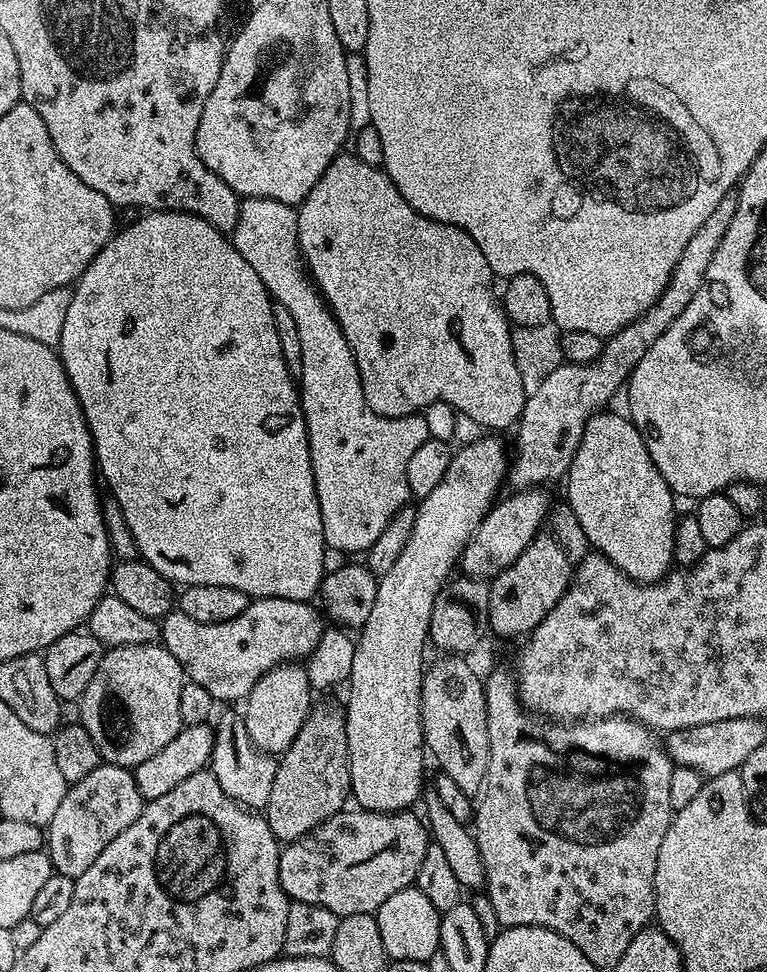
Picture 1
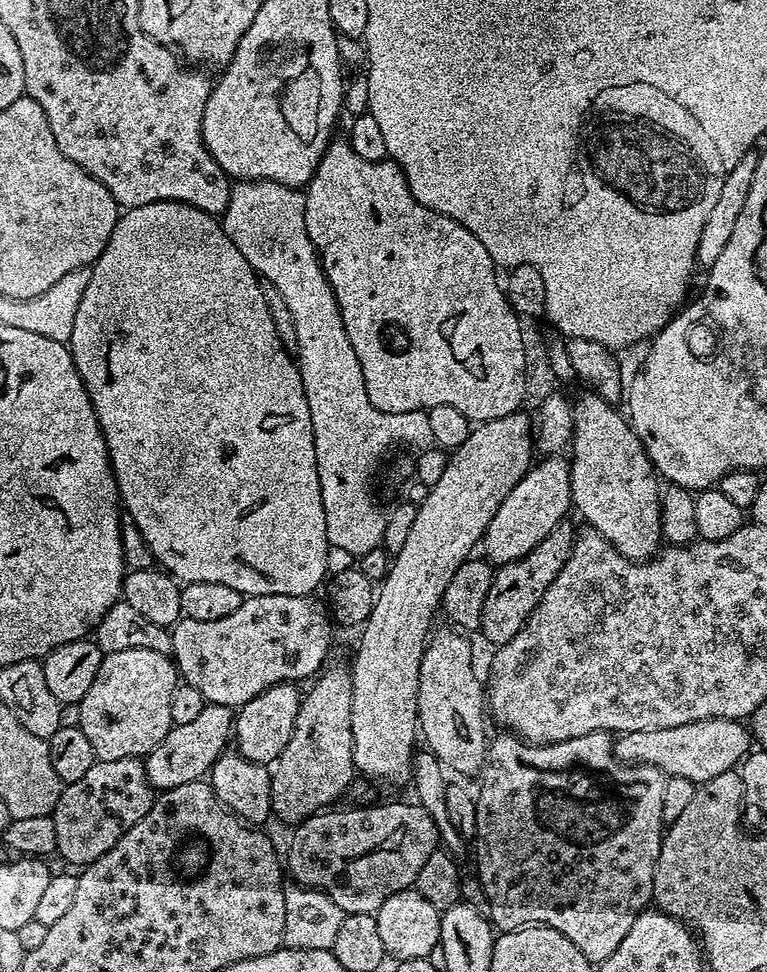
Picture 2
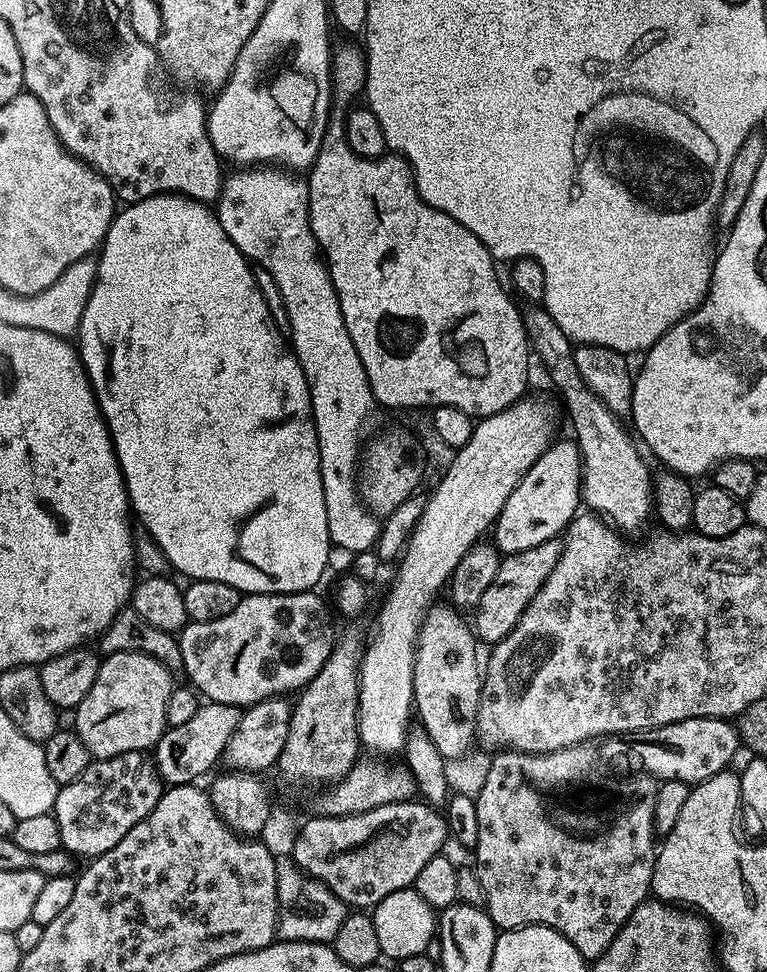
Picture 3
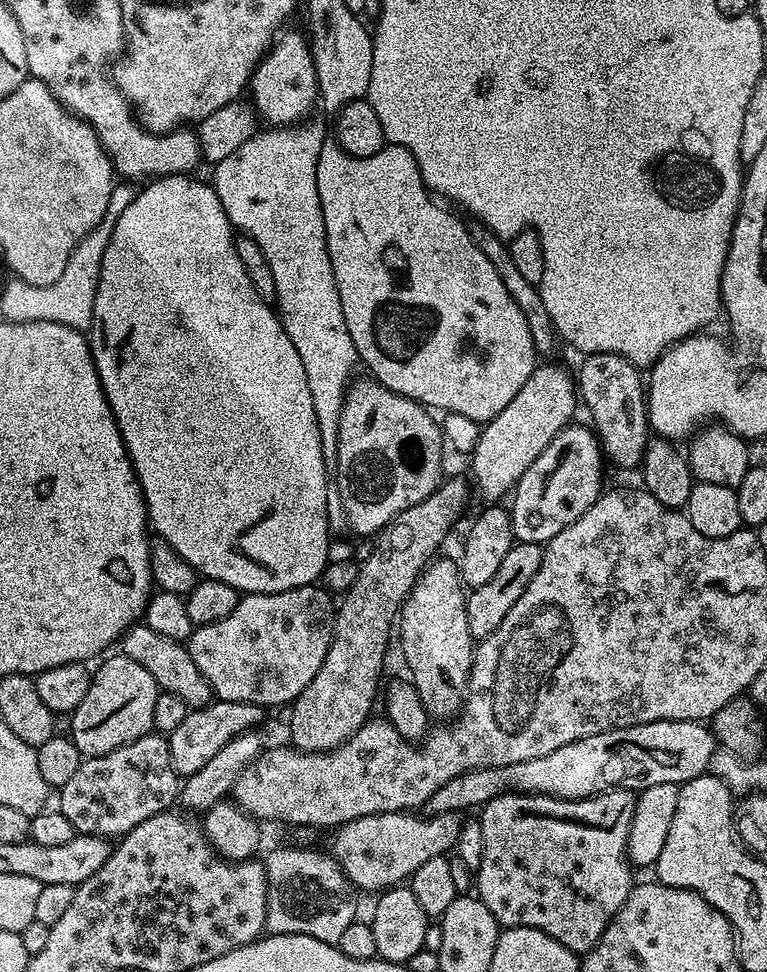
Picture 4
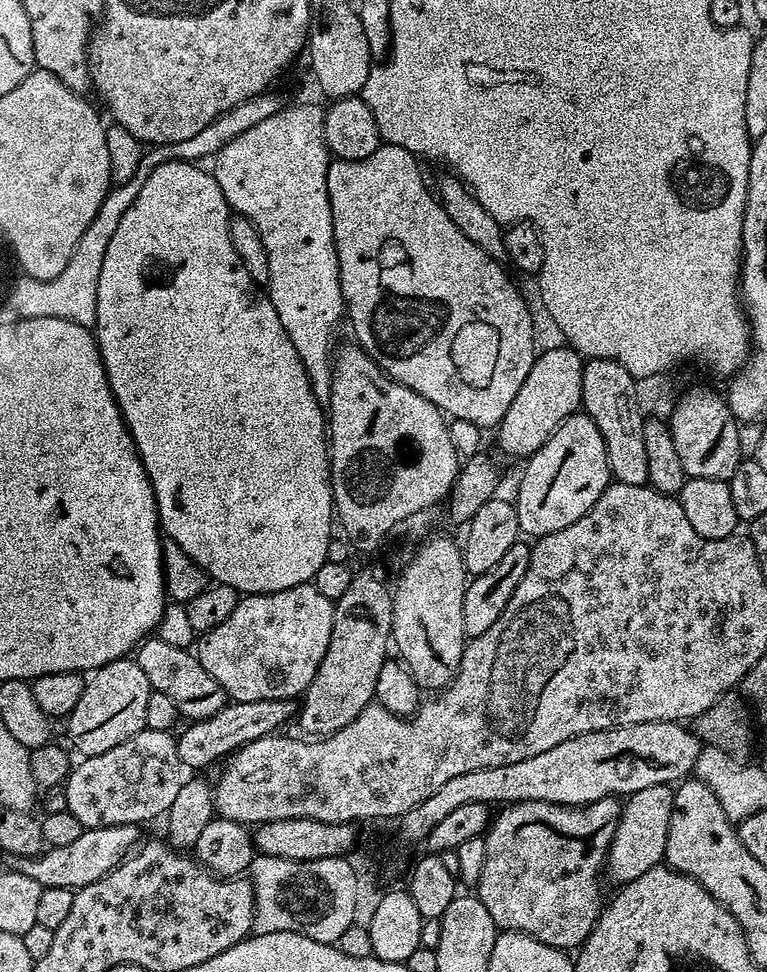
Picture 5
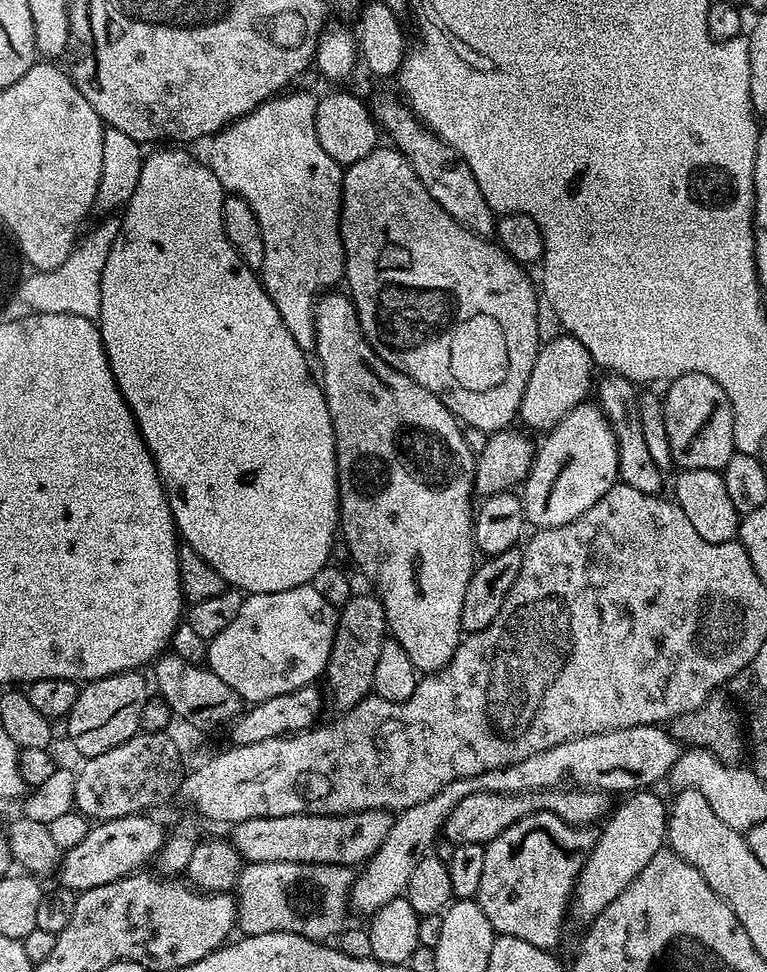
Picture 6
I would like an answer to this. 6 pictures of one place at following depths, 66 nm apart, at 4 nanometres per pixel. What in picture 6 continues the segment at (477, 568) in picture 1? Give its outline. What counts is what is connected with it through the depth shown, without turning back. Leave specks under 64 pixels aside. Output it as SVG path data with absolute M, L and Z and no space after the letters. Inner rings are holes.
M585 402L579 404L558 426L539 441L532 468L522 484L522 499L524 501L524 515L527 523L535 529L553 528L572 522L580 517L598 500L606 491L613 487L619 479L618 470L618 442L612 425L604 417L599 403Z

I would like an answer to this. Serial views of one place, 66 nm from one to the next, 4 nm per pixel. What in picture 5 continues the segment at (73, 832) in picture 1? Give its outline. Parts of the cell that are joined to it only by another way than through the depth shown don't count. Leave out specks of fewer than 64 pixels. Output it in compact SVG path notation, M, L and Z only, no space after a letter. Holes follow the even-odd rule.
M145 728L126 742L103 754L83 757L65 780L63 793L65 809L74 814L85 828L112 825L141 825L142 822L163 817L174 802L186 779L186 769L178 756L177 737L172 732Z

